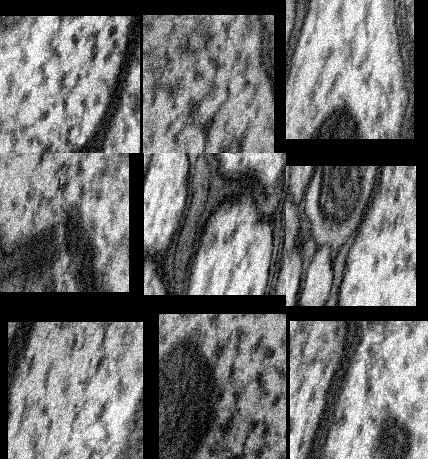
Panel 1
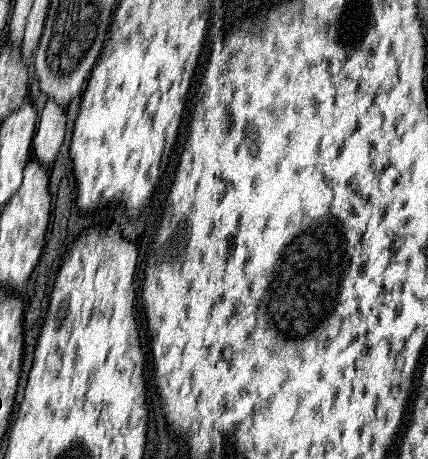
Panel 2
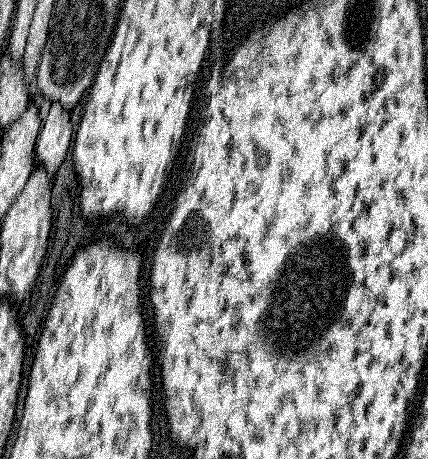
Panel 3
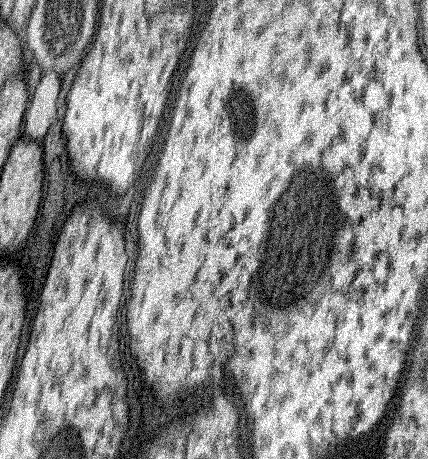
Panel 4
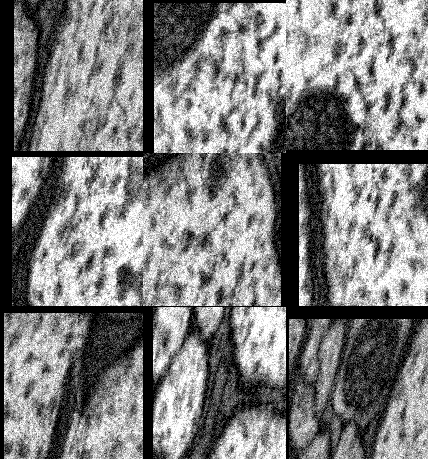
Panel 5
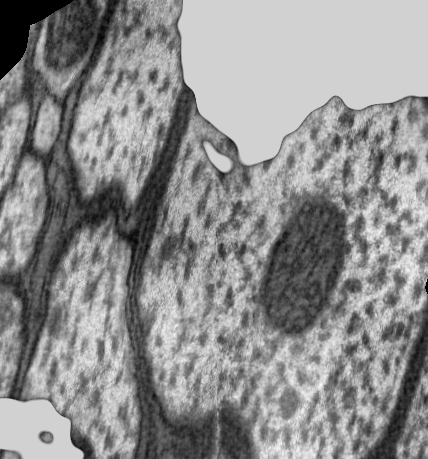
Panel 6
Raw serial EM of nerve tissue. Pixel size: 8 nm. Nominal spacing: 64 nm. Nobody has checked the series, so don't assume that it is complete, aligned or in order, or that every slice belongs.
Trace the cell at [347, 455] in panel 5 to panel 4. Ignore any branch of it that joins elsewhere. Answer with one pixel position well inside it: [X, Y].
[42, 111]

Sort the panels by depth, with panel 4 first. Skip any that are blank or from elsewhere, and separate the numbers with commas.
4, 1, 6, 2, 3, 5

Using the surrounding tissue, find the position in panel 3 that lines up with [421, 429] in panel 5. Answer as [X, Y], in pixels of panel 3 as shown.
[132, 111]

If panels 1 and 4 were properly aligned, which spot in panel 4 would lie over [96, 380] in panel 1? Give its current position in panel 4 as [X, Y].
[231, 211]

